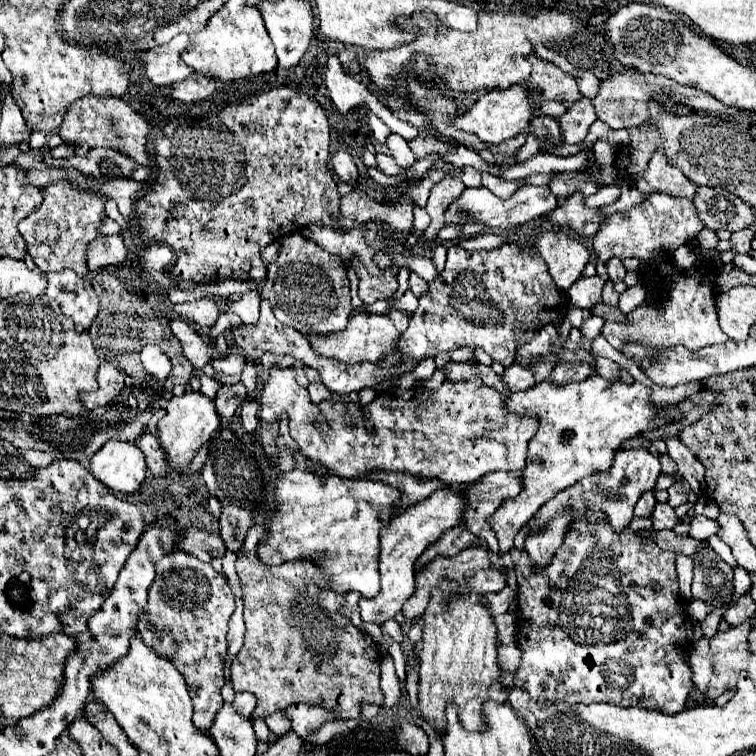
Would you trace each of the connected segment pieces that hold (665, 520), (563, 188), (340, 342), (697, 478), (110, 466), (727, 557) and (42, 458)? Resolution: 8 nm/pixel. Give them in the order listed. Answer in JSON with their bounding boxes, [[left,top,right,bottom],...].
[[653,502,679,530],[551,172,597,196],[309,312,403,370],[665,438,703,494],[89,440,147,492],[707,536,735,568],[23,450,63,466]]

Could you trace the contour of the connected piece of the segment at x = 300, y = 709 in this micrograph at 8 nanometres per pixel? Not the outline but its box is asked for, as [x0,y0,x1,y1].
[283,704,335,740]

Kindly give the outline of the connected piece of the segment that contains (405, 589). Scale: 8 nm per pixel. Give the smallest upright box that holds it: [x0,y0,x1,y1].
[359,486,469,624]

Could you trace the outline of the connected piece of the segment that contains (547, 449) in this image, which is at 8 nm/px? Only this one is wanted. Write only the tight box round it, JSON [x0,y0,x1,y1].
[489,374,677,554]

